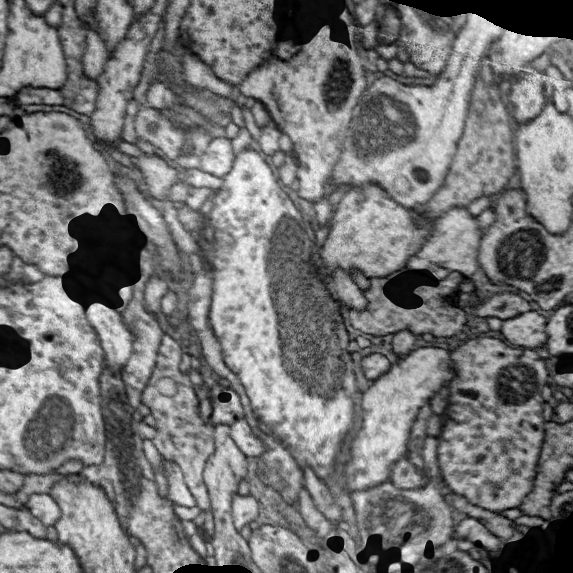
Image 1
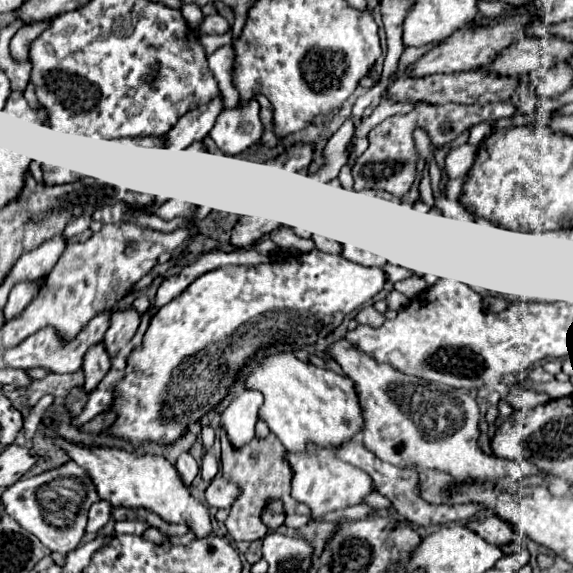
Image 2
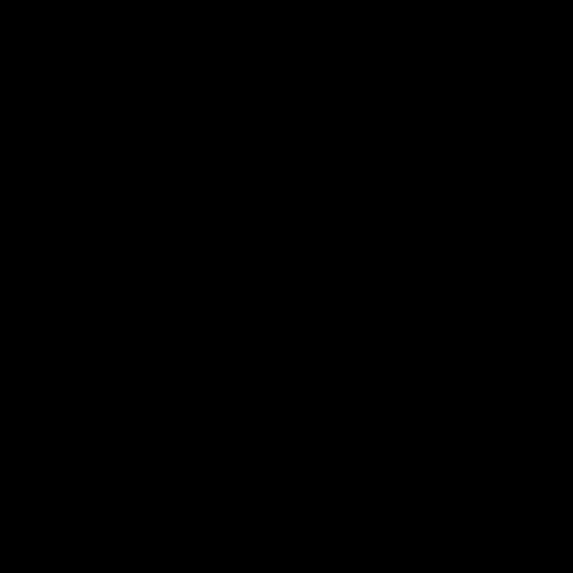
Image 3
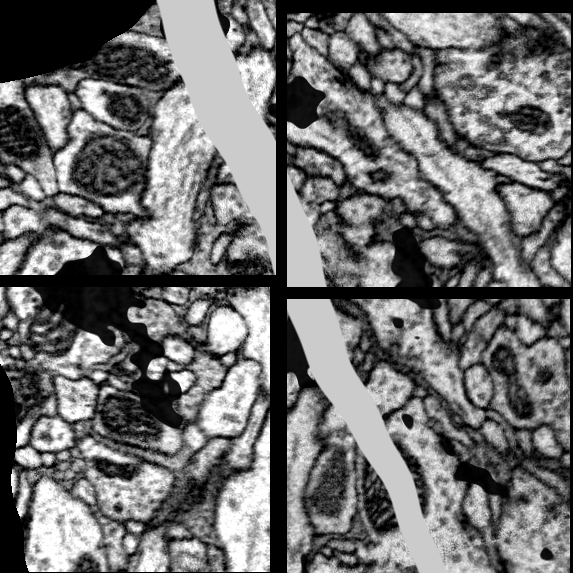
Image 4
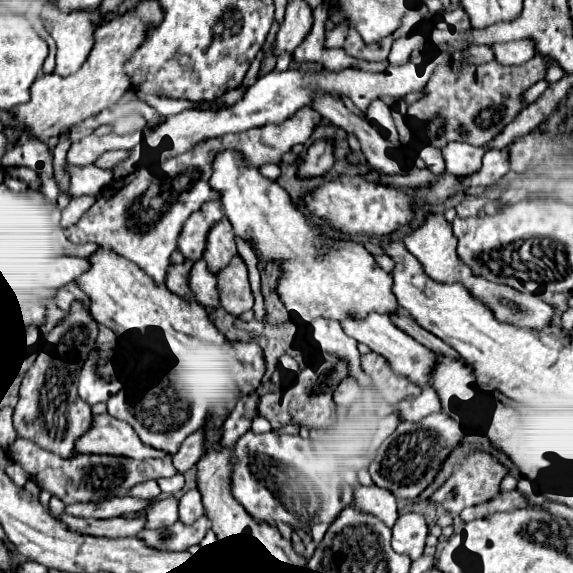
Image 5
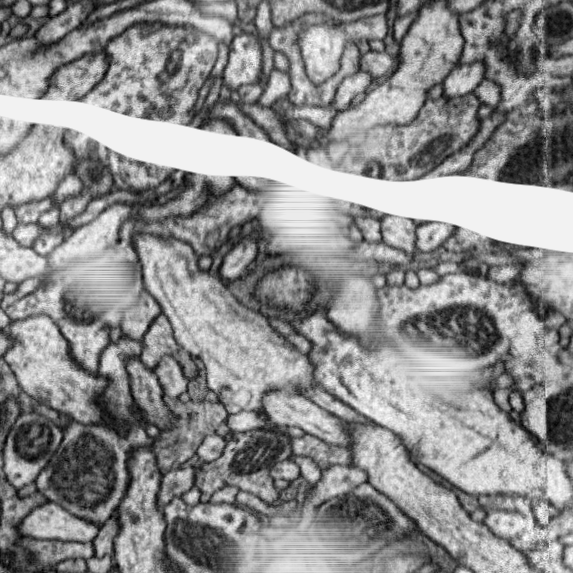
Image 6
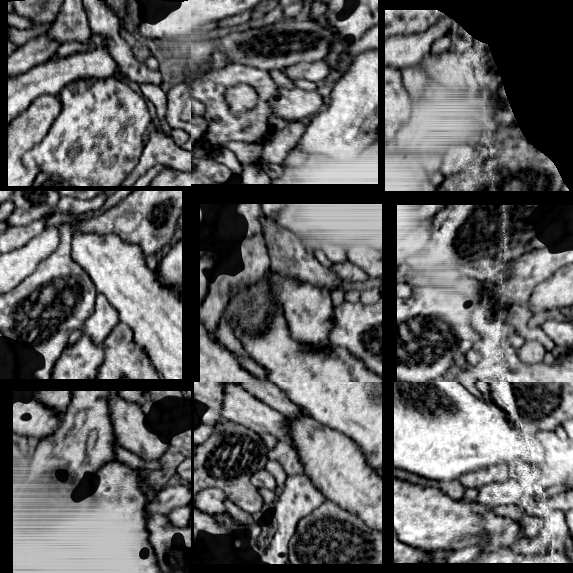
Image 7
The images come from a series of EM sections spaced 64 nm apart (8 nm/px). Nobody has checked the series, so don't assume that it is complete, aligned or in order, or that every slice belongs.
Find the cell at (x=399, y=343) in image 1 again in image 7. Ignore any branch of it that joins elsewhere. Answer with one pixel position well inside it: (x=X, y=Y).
(x=264, y=479)

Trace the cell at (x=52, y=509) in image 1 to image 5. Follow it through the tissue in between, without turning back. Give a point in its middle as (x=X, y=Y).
(x=74, y=30)

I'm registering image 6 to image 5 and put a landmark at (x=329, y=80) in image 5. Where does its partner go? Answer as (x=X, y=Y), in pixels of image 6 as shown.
(x=271, y=127)

